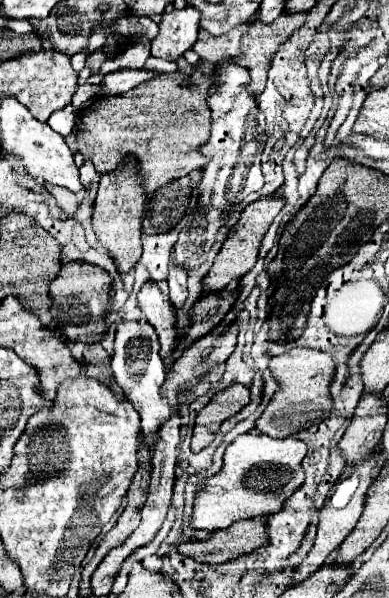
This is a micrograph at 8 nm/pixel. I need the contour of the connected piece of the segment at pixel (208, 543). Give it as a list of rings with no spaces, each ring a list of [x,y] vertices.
[[[246,519],[224,531],[214,531],[206,541],[188,541],[180,545],[180,551],[198,563],[218,565],[248,555],[254,549],[264,547],[266,541],[266,521]]]

